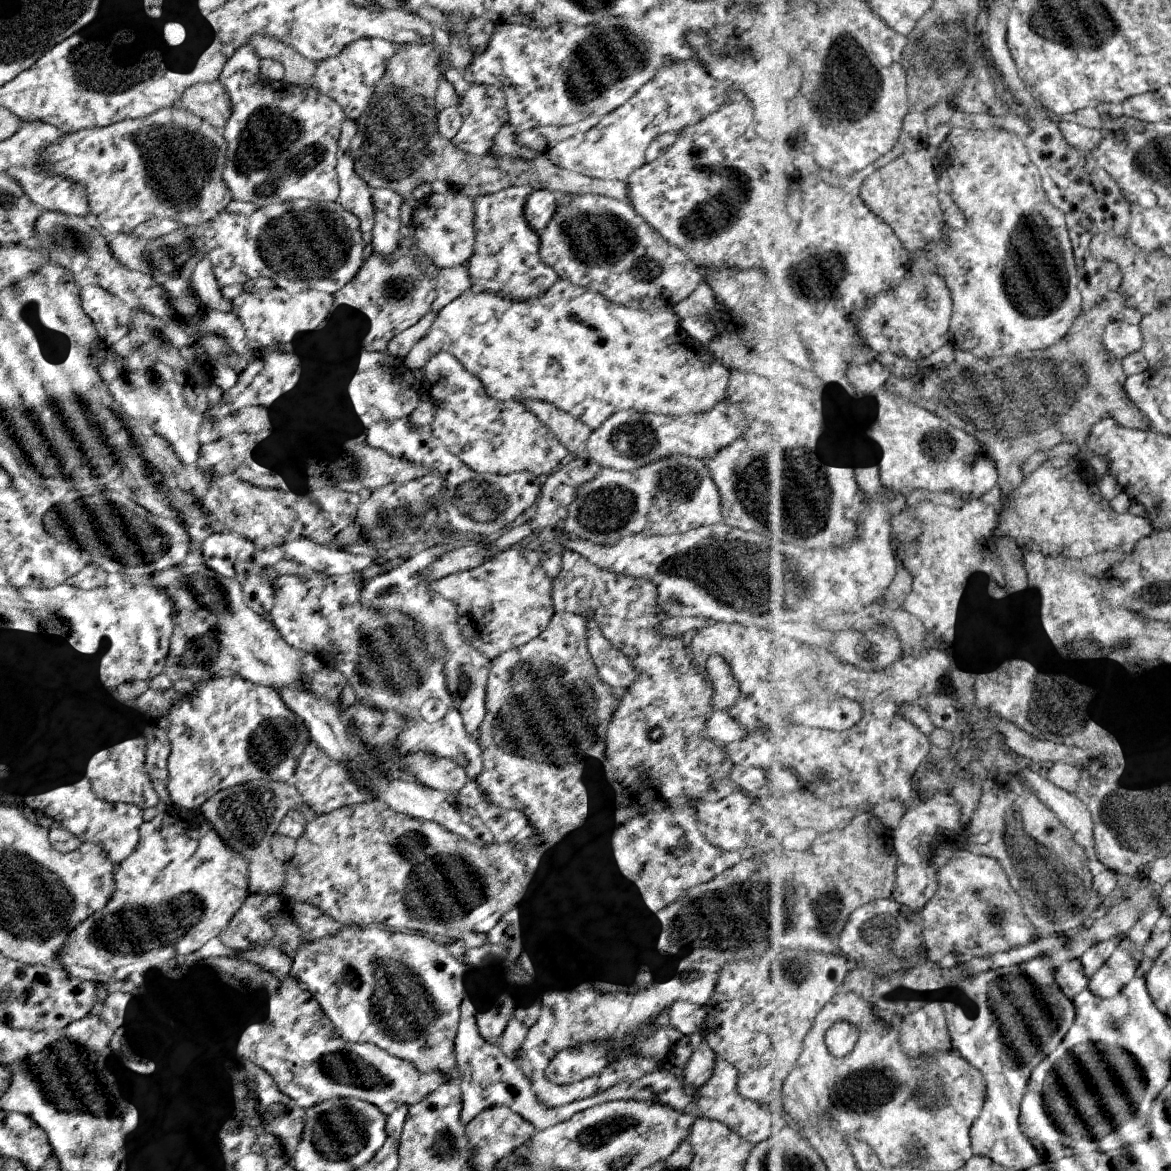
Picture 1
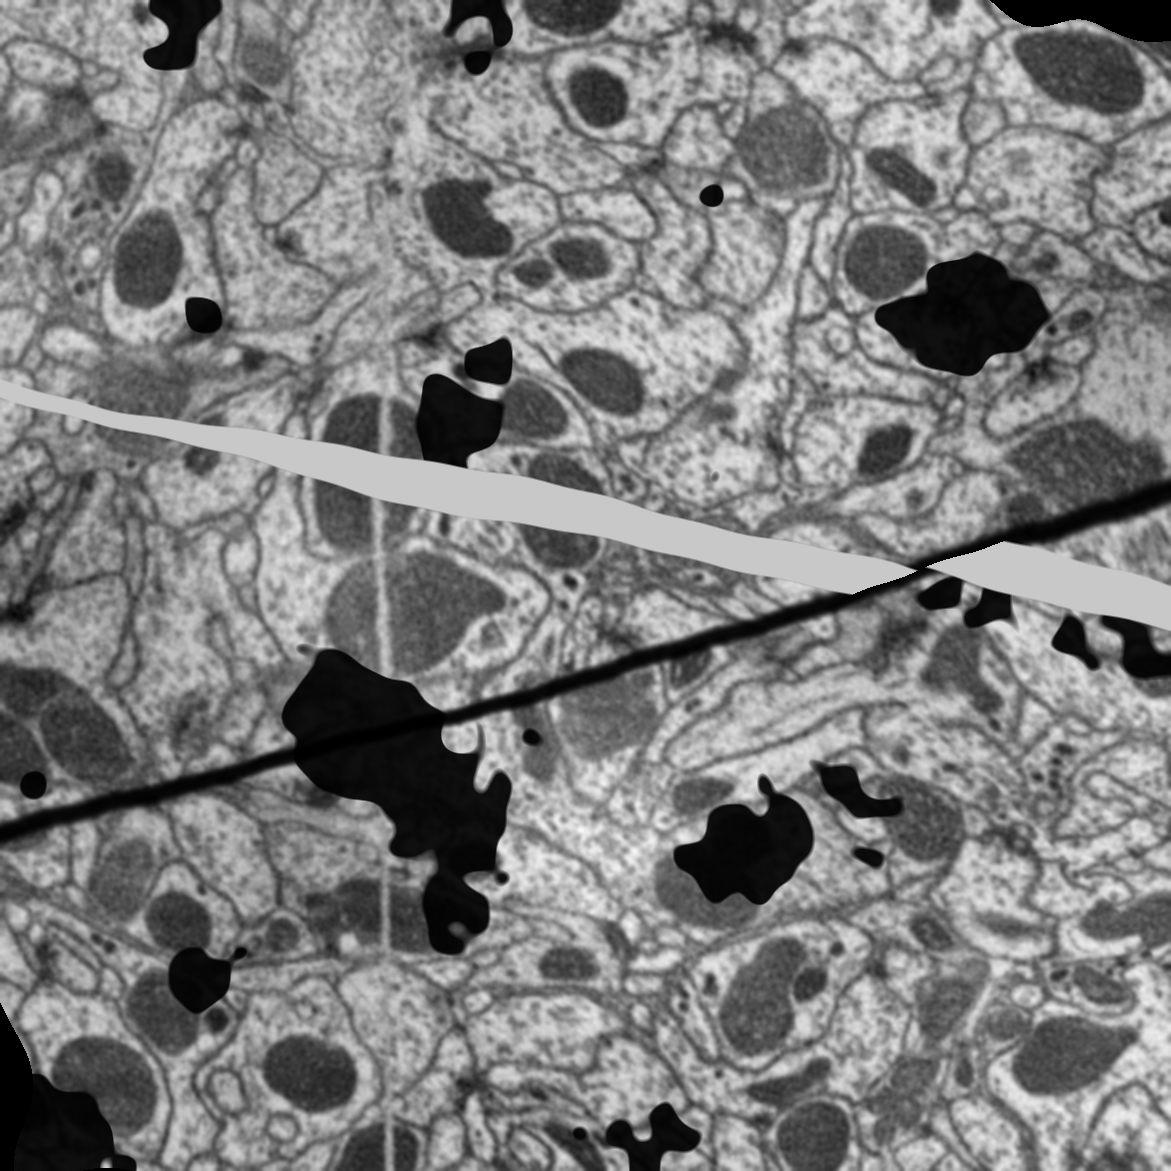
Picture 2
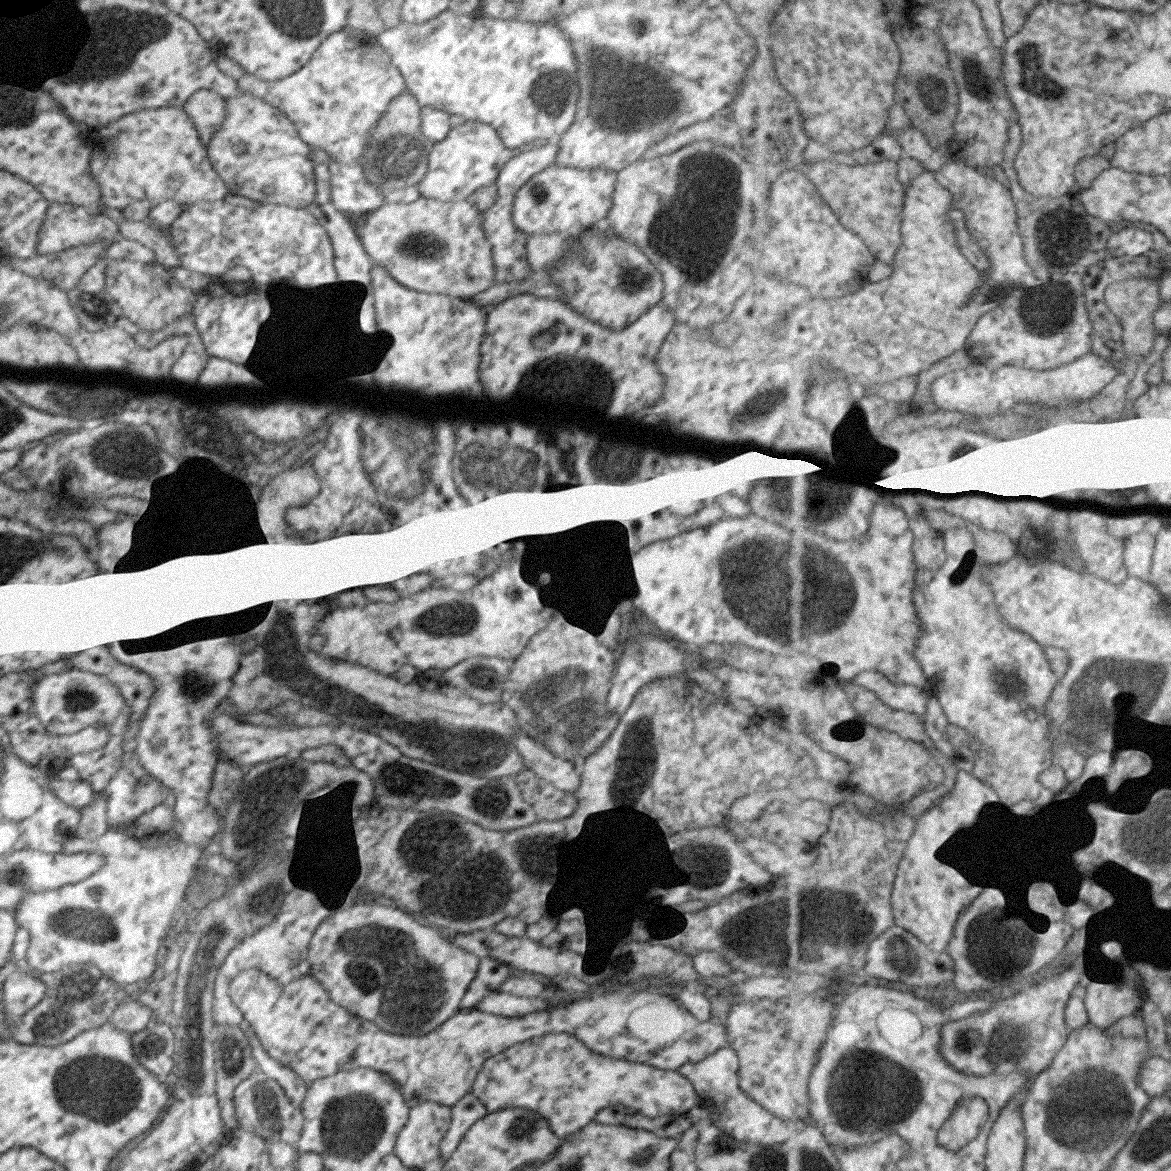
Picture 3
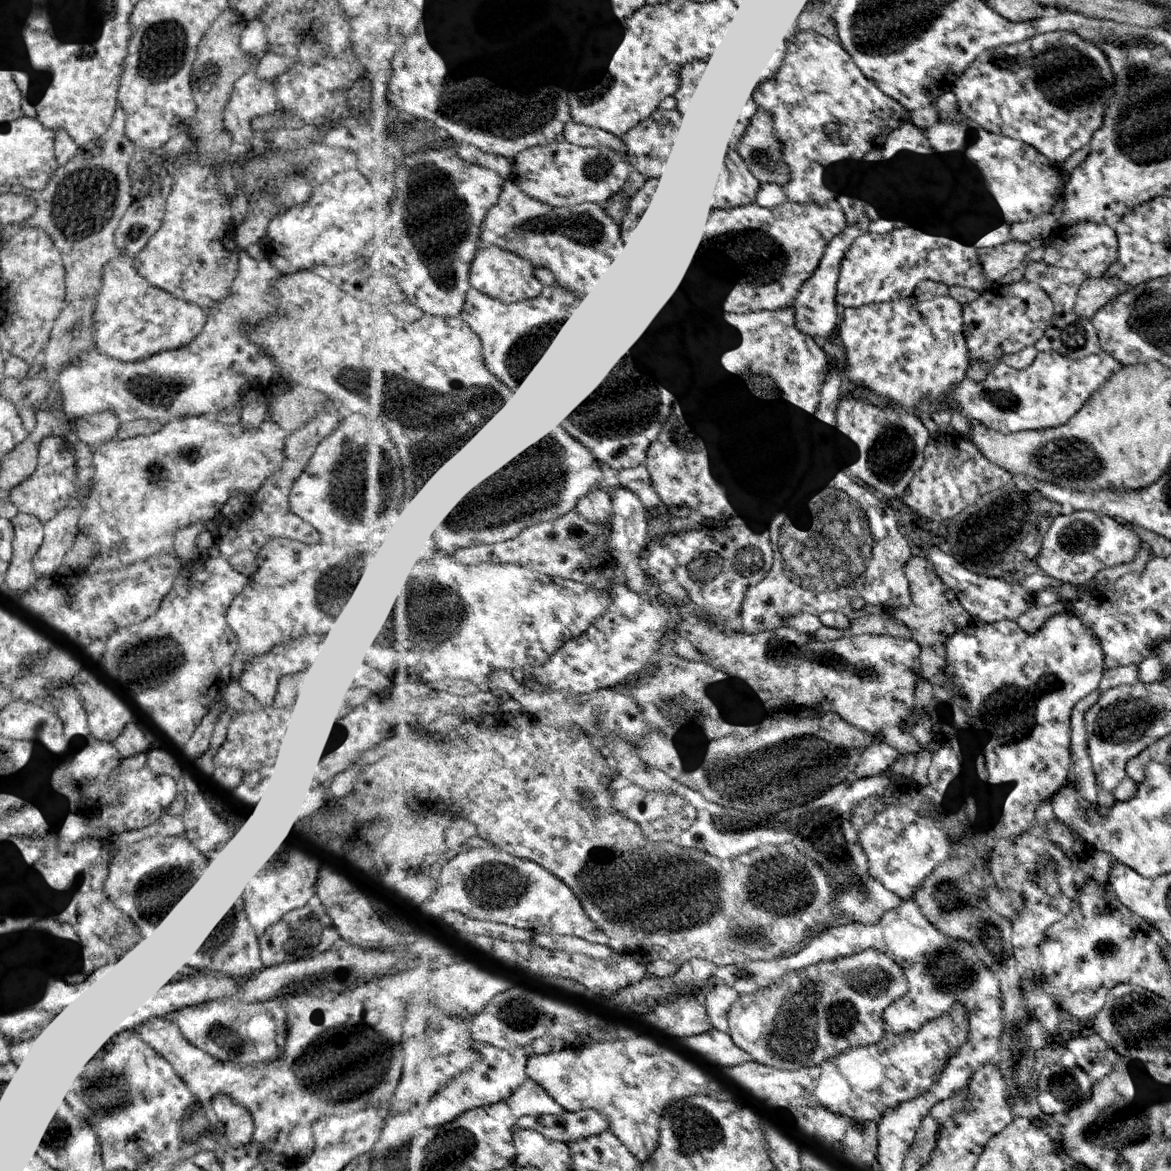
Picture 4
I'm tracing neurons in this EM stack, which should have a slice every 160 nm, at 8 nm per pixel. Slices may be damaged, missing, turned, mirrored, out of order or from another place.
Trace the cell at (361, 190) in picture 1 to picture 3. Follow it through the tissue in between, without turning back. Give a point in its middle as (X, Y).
(352, 266)

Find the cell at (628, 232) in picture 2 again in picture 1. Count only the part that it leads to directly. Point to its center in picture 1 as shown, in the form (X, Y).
(539, 206)

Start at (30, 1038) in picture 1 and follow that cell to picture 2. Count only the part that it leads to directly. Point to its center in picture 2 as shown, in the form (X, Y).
(1059, 1073)

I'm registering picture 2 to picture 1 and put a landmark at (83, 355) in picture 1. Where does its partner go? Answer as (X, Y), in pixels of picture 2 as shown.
(1093, 359)

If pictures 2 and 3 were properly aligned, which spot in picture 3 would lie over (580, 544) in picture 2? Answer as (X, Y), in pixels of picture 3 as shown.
(604, 464)

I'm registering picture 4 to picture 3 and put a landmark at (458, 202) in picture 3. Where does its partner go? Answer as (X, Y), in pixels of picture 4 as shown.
(715, 209)

